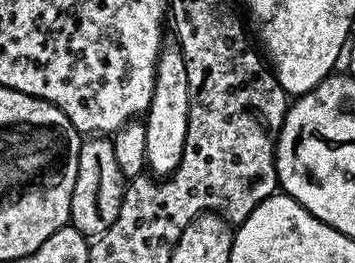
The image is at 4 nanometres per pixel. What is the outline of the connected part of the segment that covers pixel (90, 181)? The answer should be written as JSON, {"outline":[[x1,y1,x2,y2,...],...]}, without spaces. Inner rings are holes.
{"outline":[[89,136,82,141,79,152,79,172,75,176,75,192,71,192,69,221,80,234,96,236,107,232,119,214,121,197,125,195,127,180,115,164,115,148,105,136]]}

